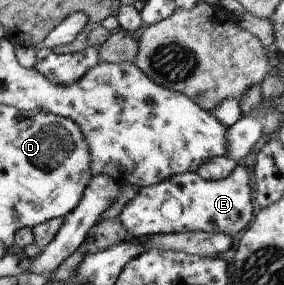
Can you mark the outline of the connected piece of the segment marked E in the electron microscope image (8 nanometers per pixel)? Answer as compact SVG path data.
M250 160L238 162L228 177L219 180L205 180L196 172L186 172L175 175L159 184L144 186L136 197L130 200L118 216L125 225L130 236L138 239L152 234L204 232L209 234L230 234L234 238L248 227L253 220L256 207L252 196L252 180L246 168Z

